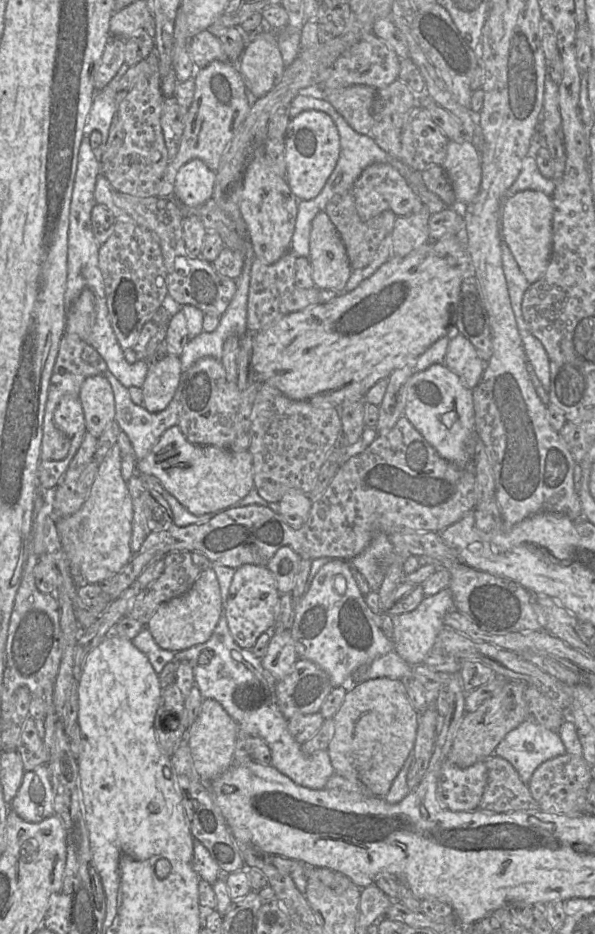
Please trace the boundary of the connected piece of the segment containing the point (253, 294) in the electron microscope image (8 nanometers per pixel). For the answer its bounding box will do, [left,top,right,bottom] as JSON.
[247,250,320,332]

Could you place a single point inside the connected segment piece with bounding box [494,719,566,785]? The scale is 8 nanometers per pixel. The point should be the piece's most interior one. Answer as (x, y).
(527, 746)

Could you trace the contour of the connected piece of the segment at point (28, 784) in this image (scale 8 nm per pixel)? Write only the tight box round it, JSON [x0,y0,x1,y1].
[9,765,54,823]

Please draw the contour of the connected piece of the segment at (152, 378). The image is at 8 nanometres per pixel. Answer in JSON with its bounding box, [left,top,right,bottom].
[142,354,181,413]

